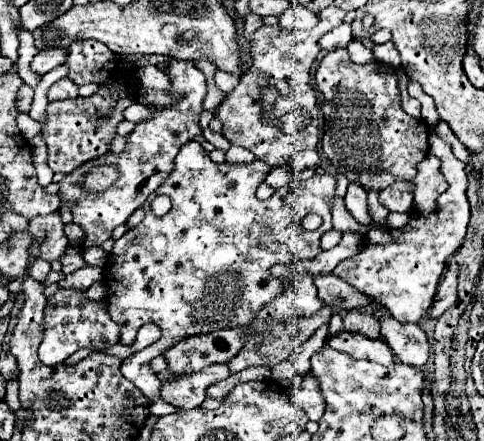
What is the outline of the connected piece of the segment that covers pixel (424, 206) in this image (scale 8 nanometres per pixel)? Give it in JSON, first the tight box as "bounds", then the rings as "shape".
{"bounds":[412,155,448,213],"shape":[[[428,155],[412,181],[416,185],[414,197],[420,213],[432,213],[432,209],[436,209],[436,199],[448,189],[448,183],[440,173],[440,159]]]}

